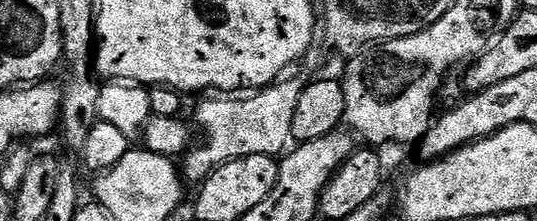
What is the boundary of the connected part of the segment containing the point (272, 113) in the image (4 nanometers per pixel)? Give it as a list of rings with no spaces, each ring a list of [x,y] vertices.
[[[288,80],[265,85],[251,95],[237,96],[240,97],[237,101],[232,95],[216,95],[213,101],[202,102],[196,109],[196,121],[208,129],[208,134],[200,146],[197,144],[188,149],[183,158],[184,165],[182,161],[183,176],[189,182],[203,183],[219,165],[228,161],[250,155],[276,157],[283,154],[293,144],[294,111],[298,108],[298,95],[302,88],[301,82]]]

